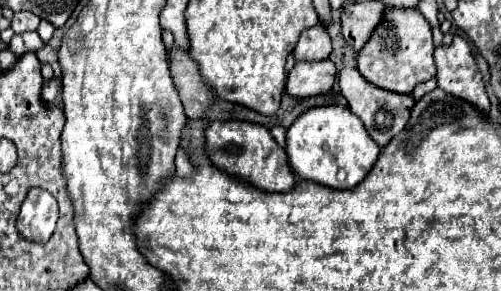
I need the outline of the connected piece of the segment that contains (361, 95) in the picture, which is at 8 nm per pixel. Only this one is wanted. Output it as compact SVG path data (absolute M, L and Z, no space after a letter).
M349 67L341 69L337 77L339 77L339 91L347 99L349 109L363 121L371 139L379 147L385 147L397 133L401 133L401 129L407 125L409 113L415 105L411 95L401 95L401 93L391 93L391 91L379 89L379 87L371 85L367 79L363 79L363 75L357 69L349 69Z

